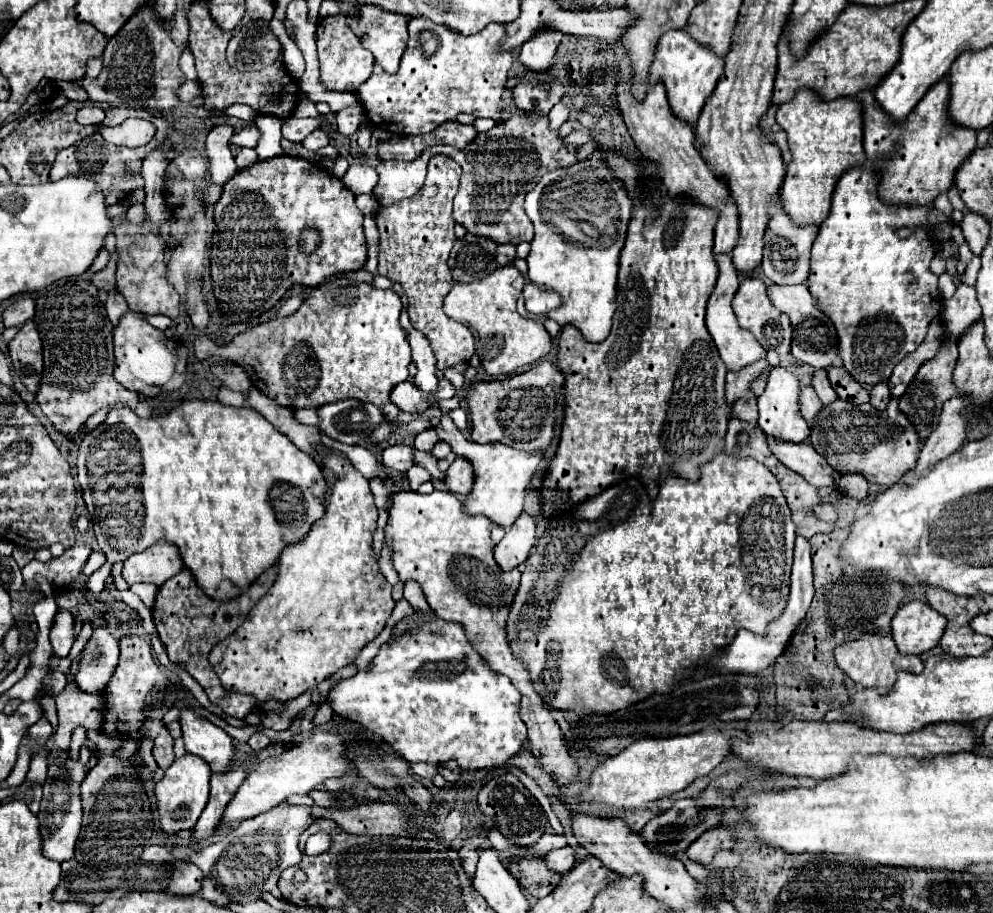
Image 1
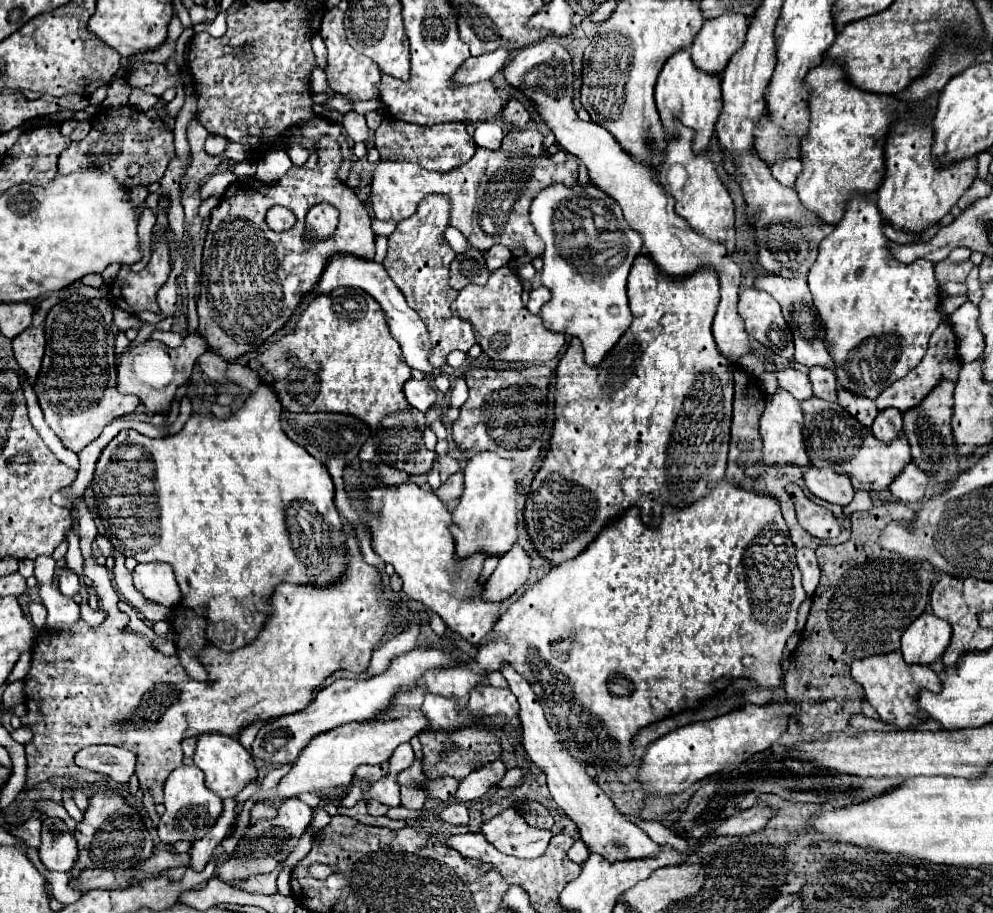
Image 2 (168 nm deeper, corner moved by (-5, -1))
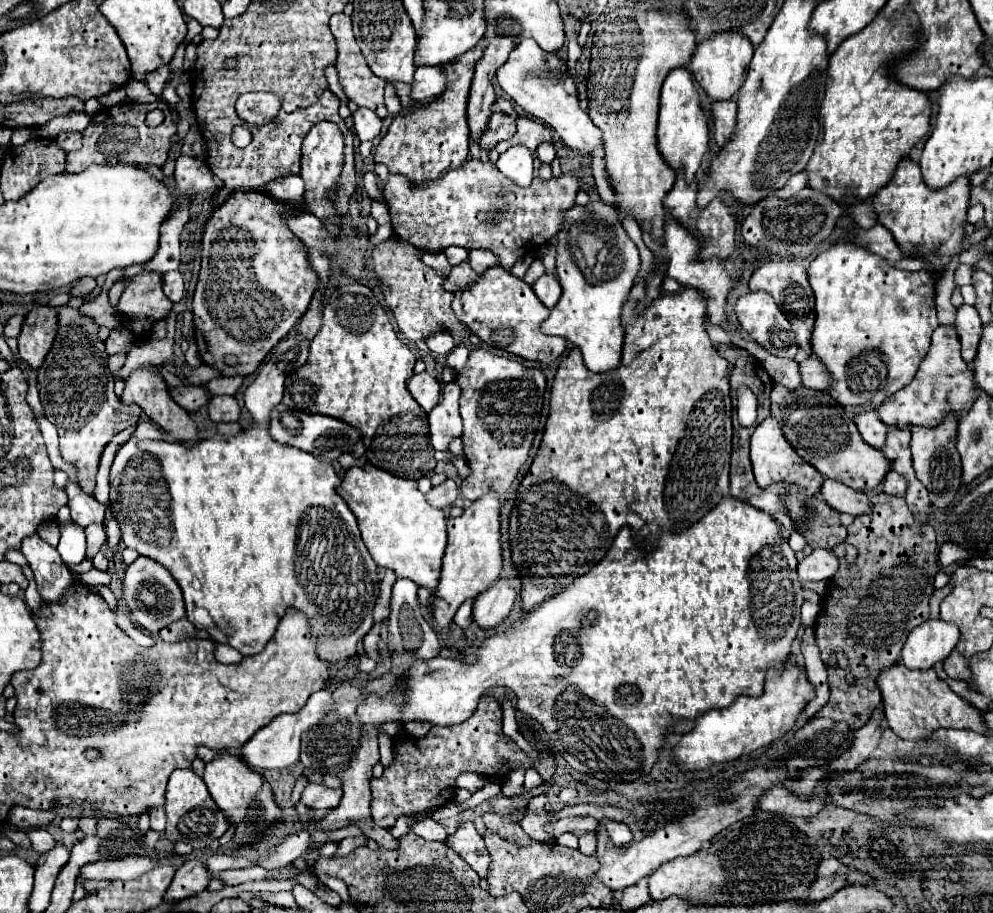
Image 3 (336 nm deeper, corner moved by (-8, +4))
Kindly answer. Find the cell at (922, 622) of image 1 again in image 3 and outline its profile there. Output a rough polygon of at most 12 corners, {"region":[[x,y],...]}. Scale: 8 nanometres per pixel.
{"region":[[924,621],[908,635],[902,663],[930,669],[960,639],[956,625]]}

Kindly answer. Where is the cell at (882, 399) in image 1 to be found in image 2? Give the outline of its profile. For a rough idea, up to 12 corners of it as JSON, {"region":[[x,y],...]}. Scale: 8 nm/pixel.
{"region":[[893,408],[877,414],[875,438],[889,442],[901,432],[901,414]]}

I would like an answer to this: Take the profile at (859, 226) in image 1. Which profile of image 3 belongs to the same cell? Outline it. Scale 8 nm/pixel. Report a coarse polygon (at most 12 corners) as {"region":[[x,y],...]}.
{"region":[[838,241],[808,269],[830,397],[878,409],[938,327],[934,277]]}

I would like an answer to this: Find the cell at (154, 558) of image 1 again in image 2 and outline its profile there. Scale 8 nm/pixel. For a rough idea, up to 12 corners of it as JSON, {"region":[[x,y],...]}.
{"region":[[137,564],[133,584],[147,600],[175,606],[181,598],[173,566]]}

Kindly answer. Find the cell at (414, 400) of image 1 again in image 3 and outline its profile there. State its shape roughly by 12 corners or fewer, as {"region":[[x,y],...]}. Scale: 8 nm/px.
{"region":[[428,373],[406,383],[412,397],[428,413],[440,399],[440,383]]}

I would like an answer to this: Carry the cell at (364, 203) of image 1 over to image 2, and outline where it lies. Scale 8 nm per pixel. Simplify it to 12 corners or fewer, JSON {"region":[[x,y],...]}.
{"region":[[373,218],[371,228],[377,236],[389,236],[395,230],[393,222]]}

